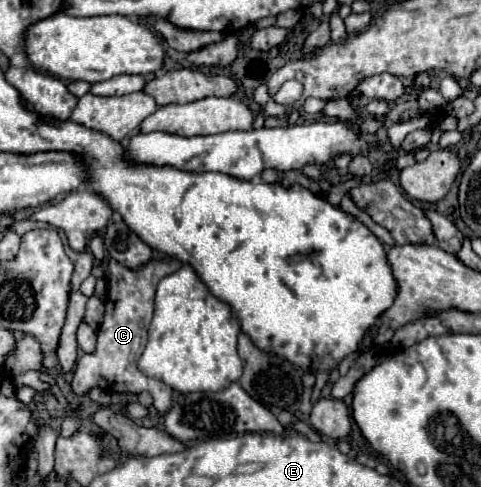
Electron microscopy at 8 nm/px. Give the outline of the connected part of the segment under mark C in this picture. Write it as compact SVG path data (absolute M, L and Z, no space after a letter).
M114 259L108 261L108 269L106 269L106 279L108 279L108 293L106 293L106 313L104 313L104 321L102 327L98 329L98 347L96 353L92 355L82 355L76 361L76 369L74 369L74 379L72 379L72 389L76 395L86 395L92 387L100 387L102 391L120 391L120 393L140 393L140 391L148 391L154 397L154 407L160 413L166 413L170 409L172 403L172 389L162 383L160 379L152 379L146 377L144 373L138 371L136 361L144 351L146 339L148 339L148 325L152 321L152 311L154 311L154 291L156 285L162 277L174 273L182 263L172 259L170 263L166 261L156 261L152 259L150 263L142 265L140 269L126 269L120 263L116 263Z

